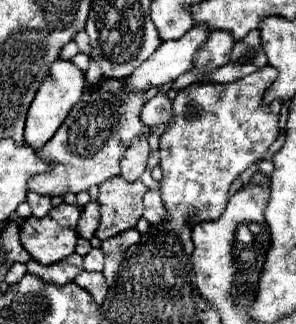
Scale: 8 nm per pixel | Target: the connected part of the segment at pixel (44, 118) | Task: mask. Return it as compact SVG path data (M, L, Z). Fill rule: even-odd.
M58 60L56 64L52 64L50 74L44 78L44 84L42 84L40 90L36 92L36 98L32 100L30 110L28 110L24 140L26 140L26 144L28 144L30 148L38 150L38 148L42 148L42 146L54 136L54 132L60 128L60 124L64 122L64 118L66 118L66 114L70 112L70 108L74 106L74 102L80 100L84 88L86 88L84 72L80 72L72 62L68 62L68 60Z

